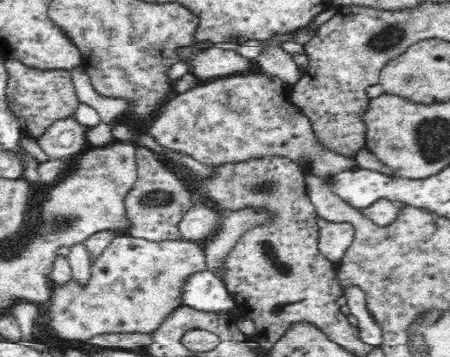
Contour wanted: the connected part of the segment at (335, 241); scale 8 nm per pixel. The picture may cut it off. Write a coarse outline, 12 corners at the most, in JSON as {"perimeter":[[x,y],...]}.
{"perimeter":[[318,217],[318,247],[332,263],[340,263],[354,241],[350,223]]}

